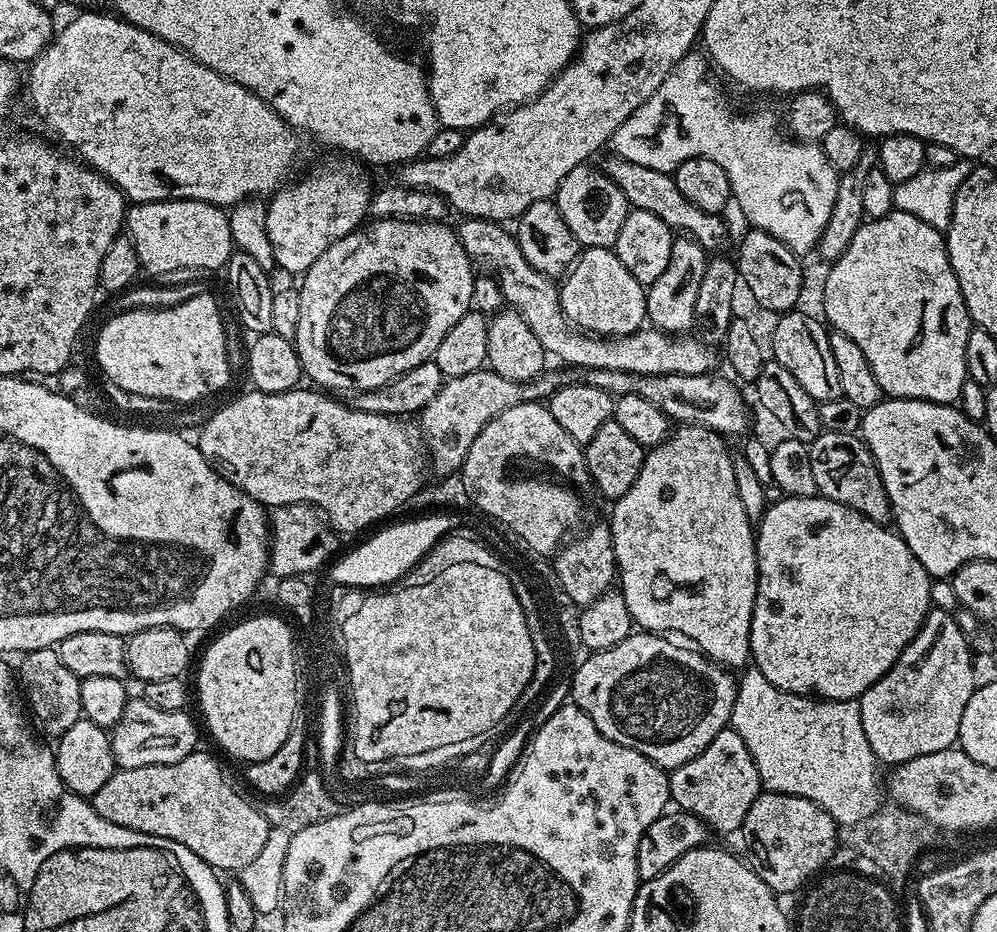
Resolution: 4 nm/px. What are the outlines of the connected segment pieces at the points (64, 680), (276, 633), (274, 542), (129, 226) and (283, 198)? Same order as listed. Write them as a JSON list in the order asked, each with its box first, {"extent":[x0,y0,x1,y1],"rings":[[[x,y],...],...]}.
[{"extent":[18,647,82,738],"rings":[[[55,647],[30,650],[23,653],[19,660],[18,684],[34,720],[34,715],[36,715],[37,721],[35,720],[35,723],[38,728],[38,723],[40,723],[40,728],[45,732],[45,734],[43,733],[45,737],[58,738],[62,734],[66,734],[66,730],[70,730],[70,726],[74,726],[74,722],[82,719],[80,677],[74,674],[74,670],[69,670],[63,665],[60,653]]]},{"extent":[196,616,298,762],"rings":[[[252,616],[249,620],[244,620],[241,624],[236,624],[233,628],[228,628],[208,649],[204,652],[204,657],[200,660],[200,677],[197,678],[196,684],[200,687],[200,708],[204,711],[204,720],[208,723],[208,728],[212,731],[212,736],[229,752],[232,756],[237,756],[243,762],[251,762],[253,760],[261,760],[262,758],[270,758],[270,754],[274,754],[274,750],[278,750],[278,746],[282,746],[282,742],[286,742],[286,734],[290,734],[290,730],[298,717],[296,711],[296,677],[298,671],[294,662],[294,633],[288,629],[288,624],[284,620],[279,620],[276,616]]]},{"extent":[268,504,337,577],"rings":[[[287,504],[271,509],[268,526],[270,529],[268,566],[274,577],[307,577],[308,572],[318,571],[324,563],[327,565],[333,559],[332,551],[336,548],[337,533],[332,531],[328,521],[311,504]]]},{"extent":[126,200,234,278],"rings":[[[155,200],[145,204],[133,203],[126,212],[126,235],[137,254],[137,262],[152,278],[164,278],[167,272],[204,274],[229,263],[234,251],[231,238],[229,213],[221,205],[207,204],[197,200]]]},{"extent":[266,168,370,274],"rings":[[[320,168],[297,184],[292,183],[285,183],[267,201],[266,234],[273,247],[276,268],[303,274],[338,238],[346,238],[346,234],[365,223],[370,187],[356,168]]]}]

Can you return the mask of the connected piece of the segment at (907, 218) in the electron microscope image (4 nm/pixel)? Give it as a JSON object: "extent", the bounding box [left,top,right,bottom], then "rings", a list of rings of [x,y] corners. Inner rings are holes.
{"extent":[823,212,973,405],"rings":[[[897,212],[886,213],[884,217],[865,219],[858,234],[850,238],[850,246],[846,246],[843,254],[837,260],[831,261],[828,277],[824,280],[824,316],[823,319],[835,331],[846,334],[866,354],[866,362],[870,362],[870,370],[874,370],[874,378],[878,378],[878,386],[882,386],[885,397],[902,400],[929,400],[935,404],[955,405],[960,398],[964,381],[968,379],[966,370],[966,338],[970,334],[973,322],[968,316],[968,307],[962,298],[962,290],[958,286],[958,278],[950,266],[948,257],[948,241],[941,229],[922,222],[922,218],[914,218],[914,214]]]}

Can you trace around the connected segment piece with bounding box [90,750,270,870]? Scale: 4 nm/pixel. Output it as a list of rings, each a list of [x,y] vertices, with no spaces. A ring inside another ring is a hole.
[[[197,750],[173,764],[155,764],[154,766],[138,766],[122,768],[113,772],[112,777],[90,798],[92,809],[106,822],[114,822],[114,826],[126,826],[126,830],[134,830],[142,834],[150,834],[158,838],[166,838],[170,842],[178,842],[186,846],[202,862],[210,867],[223,870],[233,868],[239,870],[246,862],[258,855],[262,845],[266,843],[269,825],[260,813],[259,807],[251,804],[244,796],[239,796],[228,785],[220,764],[208,752]]]

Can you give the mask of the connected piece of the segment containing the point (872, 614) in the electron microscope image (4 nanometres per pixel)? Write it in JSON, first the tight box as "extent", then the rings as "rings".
{"extent":[748,494,933,700],"rings":[[[819,494],[814,496],[784,496],[780,500],[773,499],[763,518],[754,528],[756,537],[756,597],[752,611],[752,625],[748,635],[750,656],[755,667],[766,674],[766,678],[774,686],[792,692],[796,696],[810,696],[822,700],[856,700],[874,682],[886,675],[892,669],[894,662],[906,650],[908,643],[918,634],[918,630],[928,617],[933,607],[931,600],[931,586],[933,577],[914,558],[914,554],[905,549],[903,543],[898,542],[895,535],[888,536],[888,528],[874,526],[872,521],[864,519],[862,514],[853,512],[842,502],[828,500]]]}

